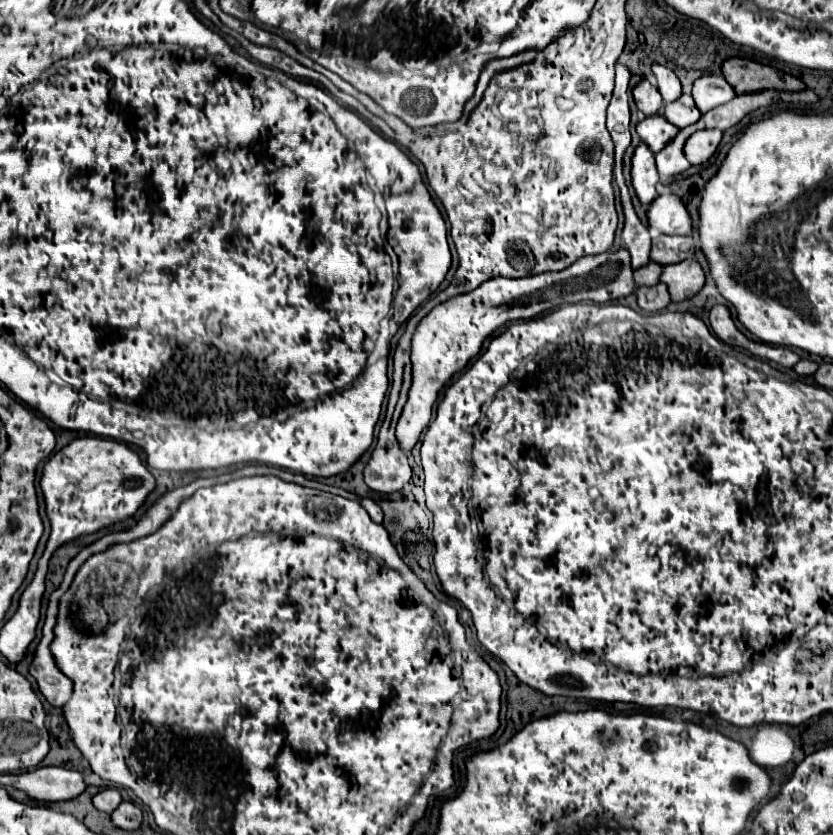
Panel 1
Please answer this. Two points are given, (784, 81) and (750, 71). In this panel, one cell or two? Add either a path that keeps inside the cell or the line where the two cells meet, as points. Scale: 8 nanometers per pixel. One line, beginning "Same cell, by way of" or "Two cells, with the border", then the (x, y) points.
Same cell, by way of (767, 75)

